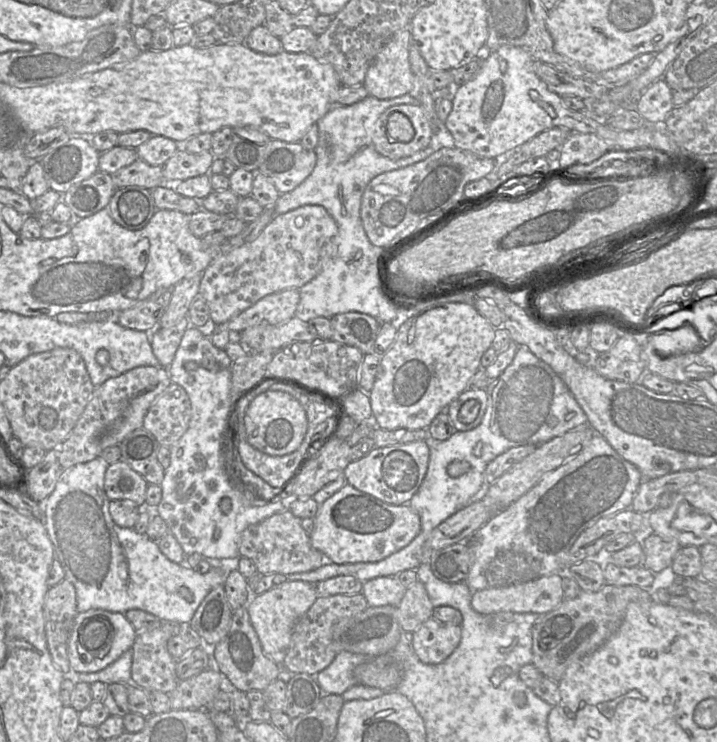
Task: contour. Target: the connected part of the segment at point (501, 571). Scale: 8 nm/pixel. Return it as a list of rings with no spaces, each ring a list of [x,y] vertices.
[[[594,432],[590,442],[582,450],[580,450],[577,454],[564,462],[560,467],[544,476],[527,493],[521,496],[510,506],[493,515],[469,541],[466,541],[471,544],[471,547],[473,549],[473,564],[470,568],[465,582],[472,591],[479,591],[486,588],[500,587],[529,581],[557,572],[562,572],[564,574],[564,571],[569,566],[569,551],[580,534],[595,522],[597,522],[599,519],[630,508],[632,499],[643,480],[644,479],[641,472],[635,465],[625,460],[601,435]]]

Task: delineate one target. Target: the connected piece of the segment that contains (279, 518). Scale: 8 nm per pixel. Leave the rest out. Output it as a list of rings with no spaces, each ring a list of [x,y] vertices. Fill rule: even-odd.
[[[290,510],[276,513],[257,524],[248,526],[240,535],[239,554],[249,558],[261,574],[293,574],[315,570],[329,560],[315,549],[300,518]]]

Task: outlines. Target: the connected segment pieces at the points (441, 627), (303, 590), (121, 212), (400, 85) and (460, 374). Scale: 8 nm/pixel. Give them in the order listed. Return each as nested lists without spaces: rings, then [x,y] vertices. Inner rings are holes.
[[[431,617],[407,635],[419,660],[427,665],[436,665],[447,659],[459,645],[461,626]]]
[[[287,580],[258,595],[247,604],[249,616],[260,640],[263,653],[276,664],[282,665],[297,621],[309,610],[316,599],[315,584]]]
[[[136,185],[116,189],[107,207],[116,223],[133,231],[142,229],[158,210],[151,190]]]
[[[409,23],[393,34],[368,68],[363,82],[368,95],[384,100],[411,92],[413,74],[409,63],[410,43]]]
[[[451,302],[446,304],[434,305],[416,316],[409,318],[398,329],[394,342],[390,348],[383,354],[381,359],[380,371],[378,372],[373,388],[368,393],[371,403],[373,417],[376,420],[377,426],[385,430],[417,430],[428,428],[433,419],[441,412],[447,412],[447,406],[456,399],[463,391],[466,390],[467,383],[481,367],[481,357],[485,351],[491,347],[495,337],[495,328],[489,321],[482,316],[472,305],[466,303]]]

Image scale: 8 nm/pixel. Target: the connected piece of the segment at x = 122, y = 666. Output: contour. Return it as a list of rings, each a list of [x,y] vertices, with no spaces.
[[[130,648],[103,670],[93,673],[77,673],[70,675],[75,678],[76,682],[86,682],[90,685],[94,682],[103,682],[106,685],[113,683],[128,684],[131,683],[132,658],[133,651]]]

